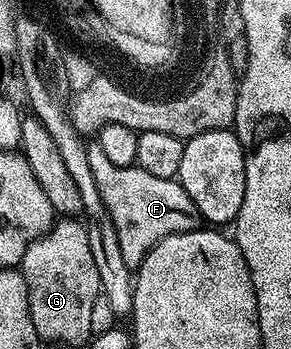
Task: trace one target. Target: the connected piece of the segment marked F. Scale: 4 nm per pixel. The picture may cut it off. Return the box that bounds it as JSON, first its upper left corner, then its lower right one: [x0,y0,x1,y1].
[86,140,201,268]

